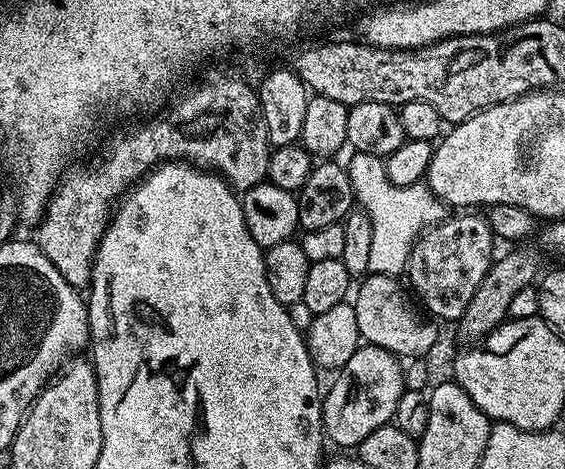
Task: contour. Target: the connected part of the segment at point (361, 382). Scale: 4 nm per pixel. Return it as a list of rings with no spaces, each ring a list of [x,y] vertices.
[[[364,343],[349,362],[337,372],[331,389],[326,389],[323,402],[323,431],[326,439],[340,444],[340,449],[355,450],[373,430],[392,423],[397,402],[405,391],[400,357],[387,349]]]

